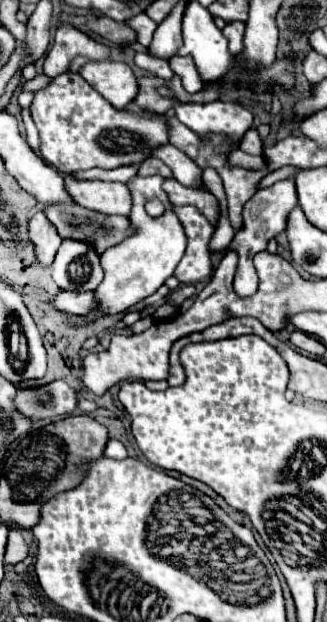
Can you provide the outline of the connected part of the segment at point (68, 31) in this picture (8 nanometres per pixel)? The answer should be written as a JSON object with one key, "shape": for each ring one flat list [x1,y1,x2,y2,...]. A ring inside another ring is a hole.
{"shape":[[61,25,55,33,55,43,51,51,45,57,43,69,47,77,57,77,65,71,69,71,71,61,83,55,91,61,105,61,111,55,111,49,95,39,91,39,87,33,75,29,75,27,65,27]]}

